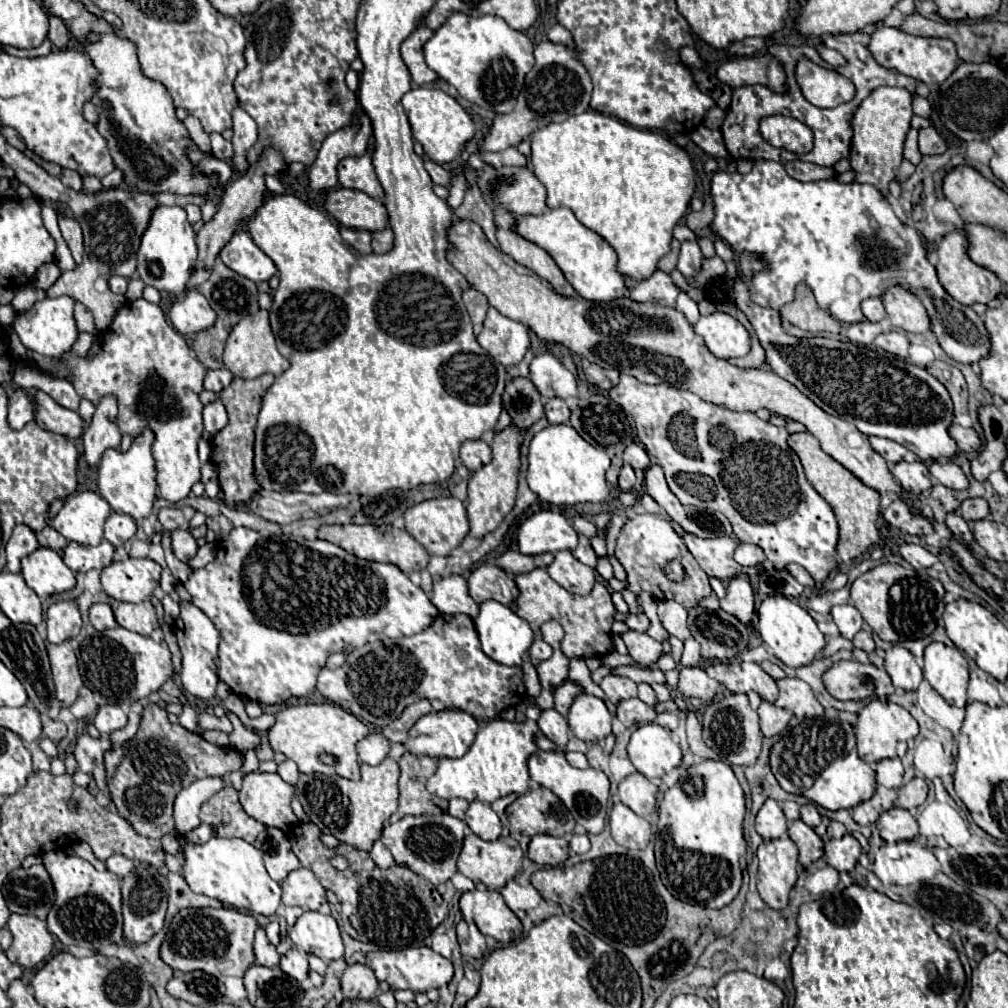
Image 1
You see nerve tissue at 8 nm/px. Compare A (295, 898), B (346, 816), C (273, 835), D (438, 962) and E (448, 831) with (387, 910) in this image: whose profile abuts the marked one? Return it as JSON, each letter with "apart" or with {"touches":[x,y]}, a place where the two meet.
{"A":{"touches":[314,875]},"B":{"touches":[355,847]},"C":{"touches":[292,849]},"D":{"touches":[401,948]},"E":{"touches":[417,874]}}

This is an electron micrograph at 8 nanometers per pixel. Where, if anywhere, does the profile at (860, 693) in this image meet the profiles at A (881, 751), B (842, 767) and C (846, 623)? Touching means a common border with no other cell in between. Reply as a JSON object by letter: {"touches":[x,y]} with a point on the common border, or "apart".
{"A":{"touches":[875,698]},"B":"apart","C":"apart"}

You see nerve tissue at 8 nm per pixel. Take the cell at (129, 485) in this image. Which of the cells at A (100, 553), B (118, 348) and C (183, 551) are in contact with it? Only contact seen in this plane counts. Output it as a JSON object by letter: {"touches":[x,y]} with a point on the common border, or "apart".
{"A":"apart","B":{"touches":[152,456]},"C":"apart"}

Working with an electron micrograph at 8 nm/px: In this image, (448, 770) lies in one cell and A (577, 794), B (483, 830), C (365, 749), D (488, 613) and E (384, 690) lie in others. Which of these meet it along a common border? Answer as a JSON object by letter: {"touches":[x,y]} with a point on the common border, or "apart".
{"A":{"touches":[527,766]},"B":{"touches":[479,801]},"C":"apart","D":"apart","E":{"touches":[489,719]}}

